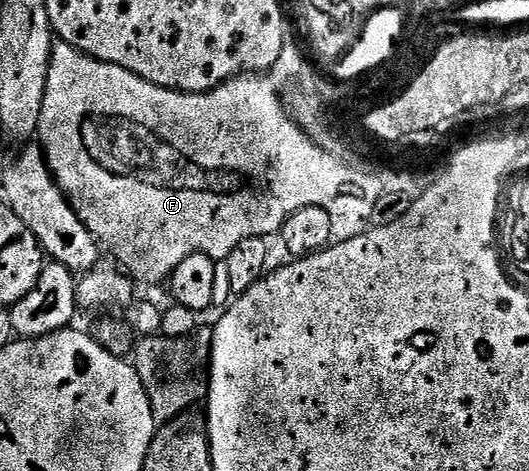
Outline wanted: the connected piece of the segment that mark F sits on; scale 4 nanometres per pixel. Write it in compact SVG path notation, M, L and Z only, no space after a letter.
M61 41L54 44L54 52L50 54L50 72L46 82L44 106L50 119L62 119L62 131L46 131L44 143L50 143L50 151L45 154L46 163L55 182L65 192L75 213L79 215L80 221L106 251L110 250L119 259L117 262L121 264L126 274L139 284L165 284L180 265L180 261L184 261L184 257L189 255L207 255L215 261L225 260L226 256L232 253L232 249L236 249L236 245L240 245L245 239L277 236L285 223L305 207L323 207L327 211L334 222L333 238L339 243L352 241L352 237L360 237L371 226L374 216L370 213L370 207L362 207L362 203L374 203L374 183L366 187L366 179L362 179L362 169L358 172L346 171L346 167L334 162L334 156L329 150L321 151L314 139L302 138L295 127L283 118L278 98L267 98L264 93L254 90L242 93L246 95L233 95L230 89L229 86L223 85L218 88L219 92L216 95L211 91L204 95L169 91L168 88L157 87L144 81L120 65L93 59L91 55L77 51L72 45Z

